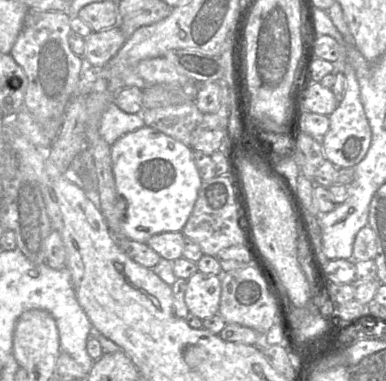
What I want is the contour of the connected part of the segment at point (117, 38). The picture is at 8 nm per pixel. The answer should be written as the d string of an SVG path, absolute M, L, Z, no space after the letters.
M119 27L92 32L84 39L82 58L89 66L101 67L117 54L127 40Z

